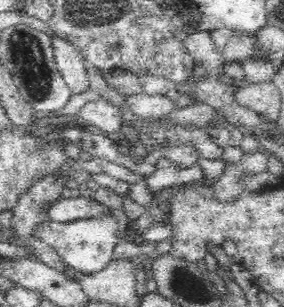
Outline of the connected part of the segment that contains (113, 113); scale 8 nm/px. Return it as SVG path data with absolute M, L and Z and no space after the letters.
M105 98L87 102L77 117L83 120L84 126L104 134L109 132L120 134L125 126L121 108L109 103Z

